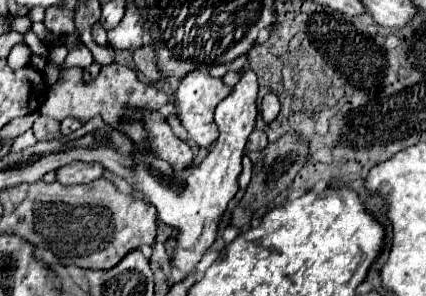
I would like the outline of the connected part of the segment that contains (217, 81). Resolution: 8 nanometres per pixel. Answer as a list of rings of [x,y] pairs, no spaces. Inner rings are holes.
[[[189,72],[181,82],[179,82],[179,88],[177,88],[177,100],[179,100],[179,120],[181,124],[185,126],[185,130],[189,132],[187,140],[189,142],[195,142],[199,144],[201,148],[207,148],[211,146],[217,136],[219,136],[219,130],[217,130],[217,124],[213,120],[213,112],[215,112],[215,106],[233,92],[231,86],[225,86],[221,78],[213,78],[209,72]]]

